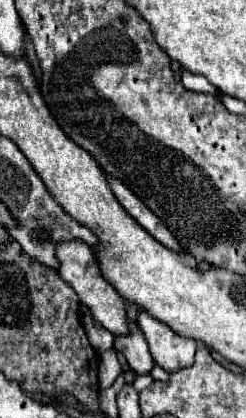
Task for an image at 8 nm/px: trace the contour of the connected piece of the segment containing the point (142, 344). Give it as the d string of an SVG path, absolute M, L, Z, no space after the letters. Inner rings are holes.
M130 325L130 333L126 337L116 337L114 347L124 353L128 365L136 375L148 375L152 371L154 359L148 351L144 335L140 333L140 329L136 329L136 325Z

